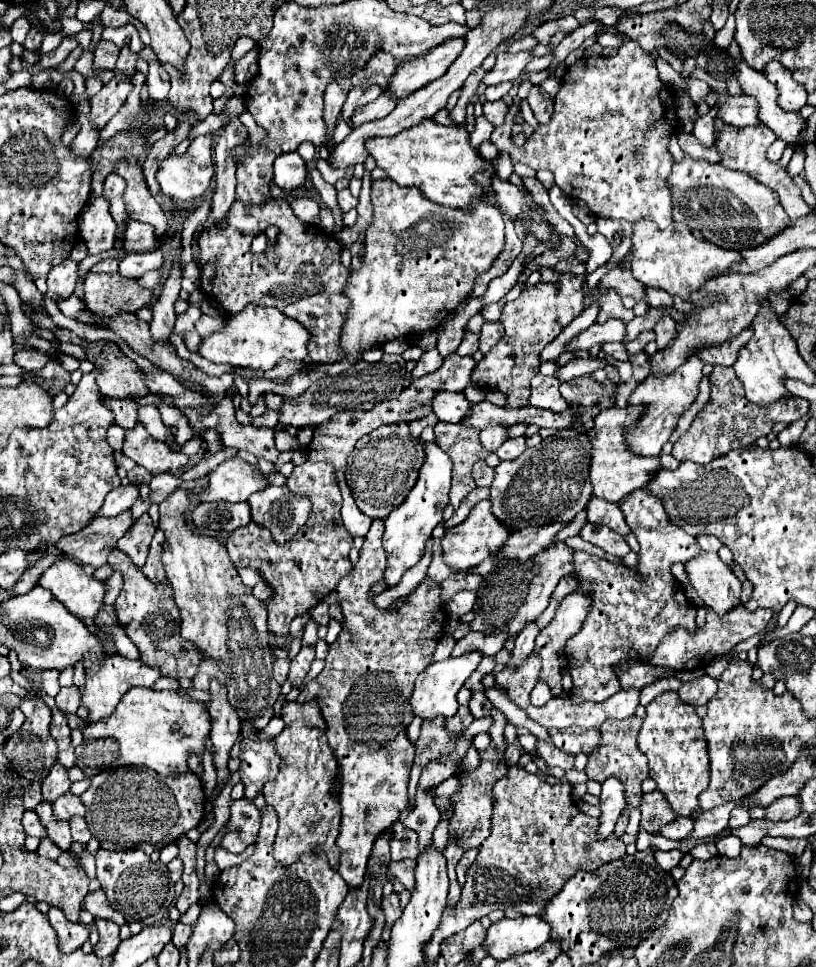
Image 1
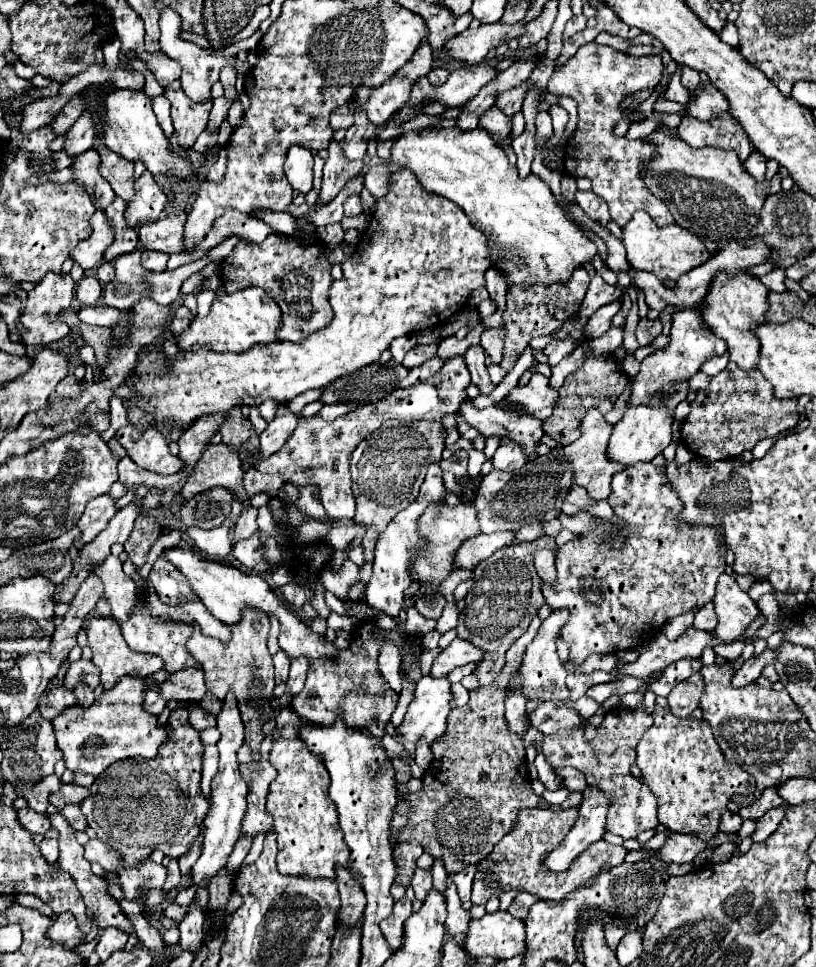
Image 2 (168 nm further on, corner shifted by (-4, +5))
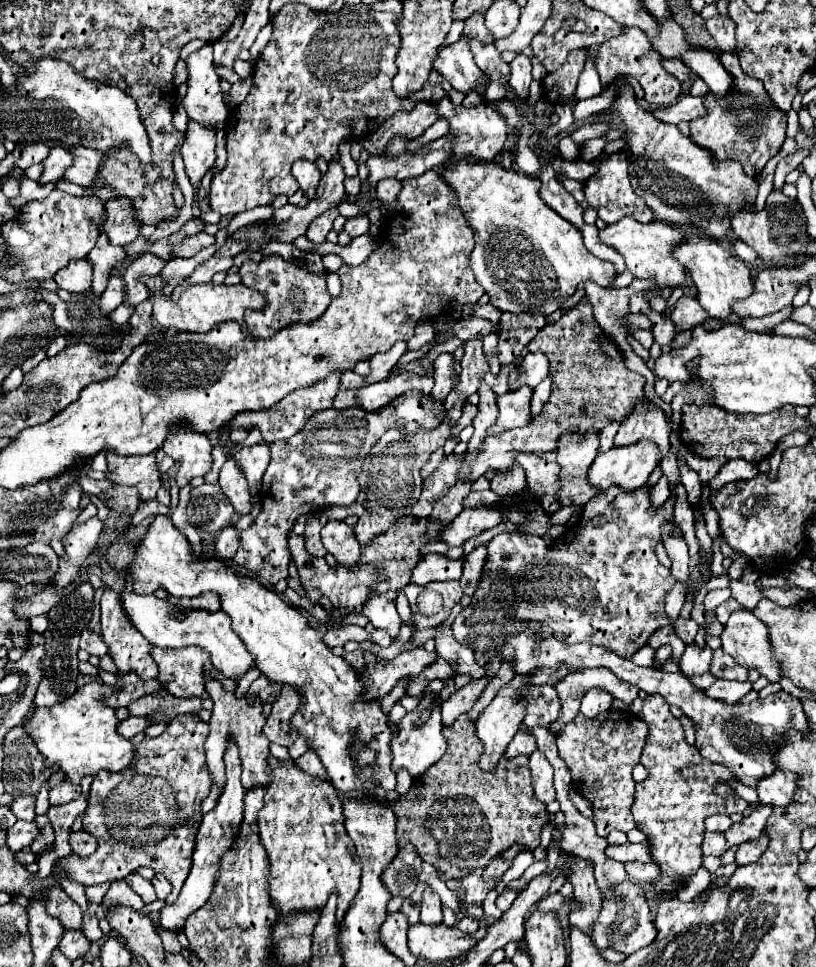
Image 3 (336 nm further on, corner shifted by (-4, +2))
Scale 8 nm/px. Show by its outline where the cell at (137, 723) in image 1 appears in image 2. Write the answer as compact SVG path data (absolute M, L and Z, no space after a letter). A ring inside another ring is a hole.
M124 676L116 682L112 690L104 690L92 706L72 704L60 716L52 720L56 744L64 754L64 764L68 770L82 770L92 776L100 776L110 764L124 758L152 758L156 756L160 744L168 740L166 728L156 726L156 716L144 712L144 680Z

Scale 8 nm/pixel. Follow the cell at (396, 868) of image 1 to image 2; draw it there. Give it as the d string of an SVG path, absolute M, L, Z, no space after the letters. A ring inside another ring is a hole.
M418 868L416 874L414 874L414 878L412 878L412 888L414 888L414 892L416 892L416 898L418 898L420 902L424 902L426 894L432 890L432 874L430 874L428 870Z

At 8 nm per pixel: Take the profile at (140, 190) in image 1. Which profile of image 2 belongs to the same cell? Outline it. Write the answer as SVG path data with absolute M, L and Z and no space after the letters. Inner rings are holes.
M100 138L94 142L94 150L100 154L100 176L112 186L116 196L128 202L134 194L134 164L124 160L122 156L116 156L114 152L108 152L108 148L100 144Z

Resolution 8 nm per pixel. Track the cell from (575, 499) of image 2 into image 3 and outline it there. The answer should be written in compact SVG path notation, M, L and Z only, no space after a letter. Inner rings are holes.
M516 453L516 463L526 471L528 489L542 503L544 511L550 515L560 511L562 505L556 503L556 491L560 491L560 469L556 463L544 461L536 453Z

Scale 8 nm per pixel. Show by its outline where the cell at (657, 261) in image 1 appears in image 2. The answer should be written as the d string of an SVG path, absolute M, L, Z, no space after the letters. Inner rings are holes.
M636 210L632 214L632 220L622 226L622 244L626 248L628 262L636 270L652 272L660 280L676 280L678 276L690 272L692 268L704 264L710 258L710 252L704 248L704 242L698 236L692 236L678 224L660 228L644 210Z

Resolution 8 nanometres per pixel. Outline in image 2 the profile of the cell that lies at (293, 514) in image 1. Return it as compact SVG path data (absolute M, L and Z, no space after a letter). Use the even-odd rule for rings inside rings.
M248 506L248 508L242 510L240 518L236 520L234 538L236 540L244 540L244 538L250 538L254 532L256 532L256 508Z

